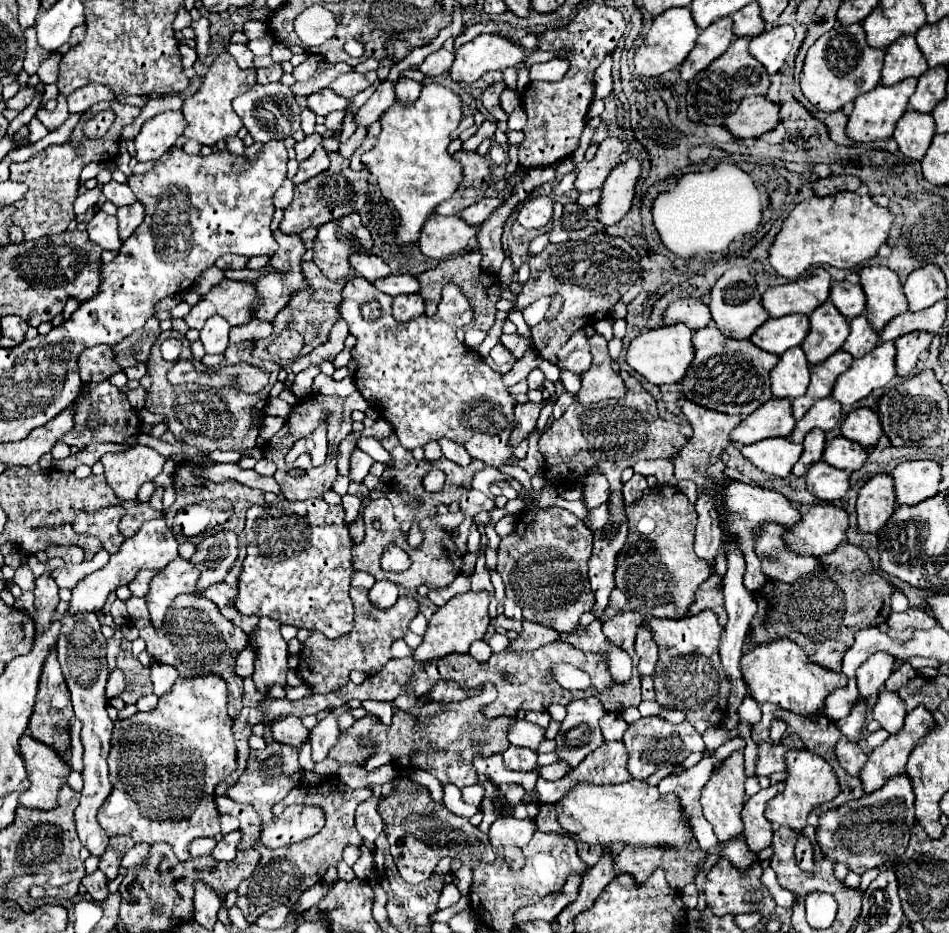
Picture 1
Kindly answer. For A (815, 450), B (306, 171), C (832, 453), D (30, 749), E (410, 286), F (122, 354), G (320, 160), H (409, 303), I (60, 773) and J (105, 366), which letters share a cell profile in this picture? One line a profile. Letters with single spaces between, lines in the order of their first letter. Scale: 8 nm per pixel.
A
B G
C
D I
E
F
H
J

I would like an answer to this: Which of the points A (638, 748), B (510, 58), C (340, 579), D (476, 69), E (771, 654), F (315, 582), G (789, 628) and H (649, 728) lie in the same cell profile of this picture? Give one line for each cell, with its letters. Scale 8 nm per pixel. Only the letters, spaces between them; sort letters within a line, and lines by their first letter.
A H
B D
C F
E
G

